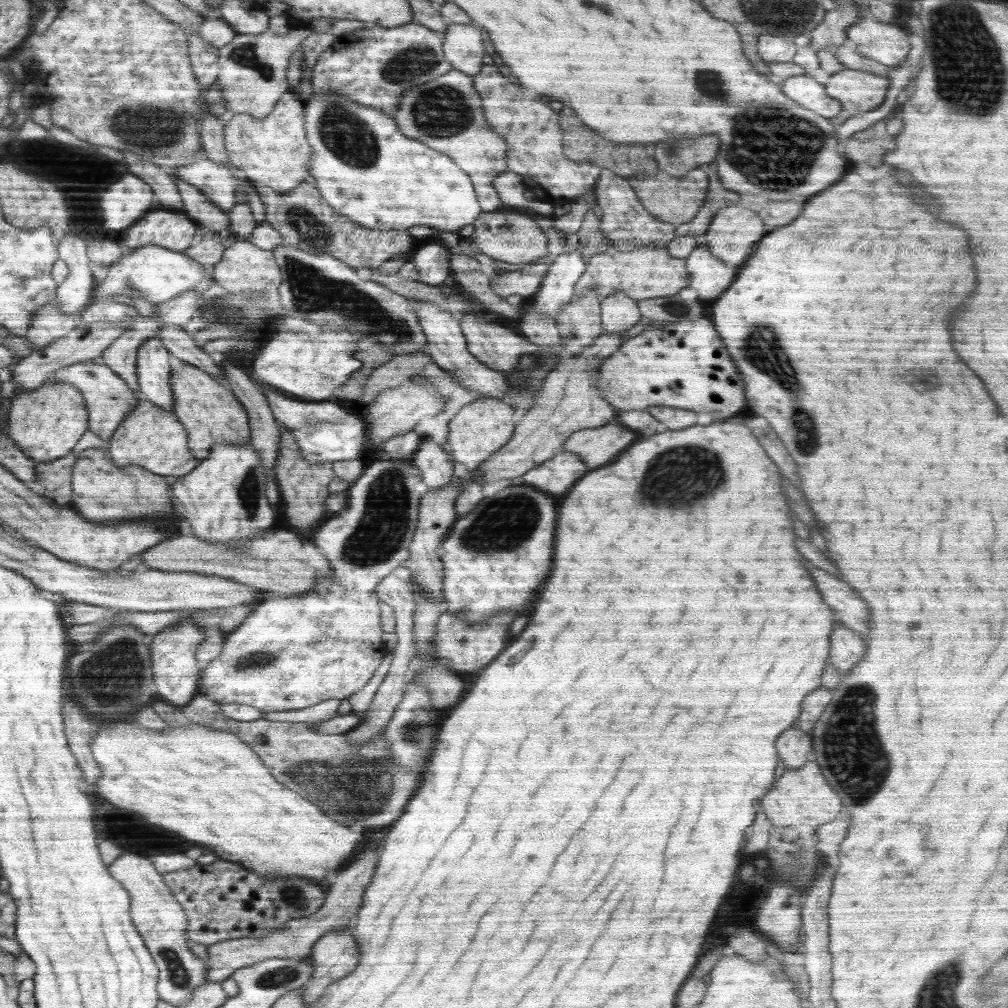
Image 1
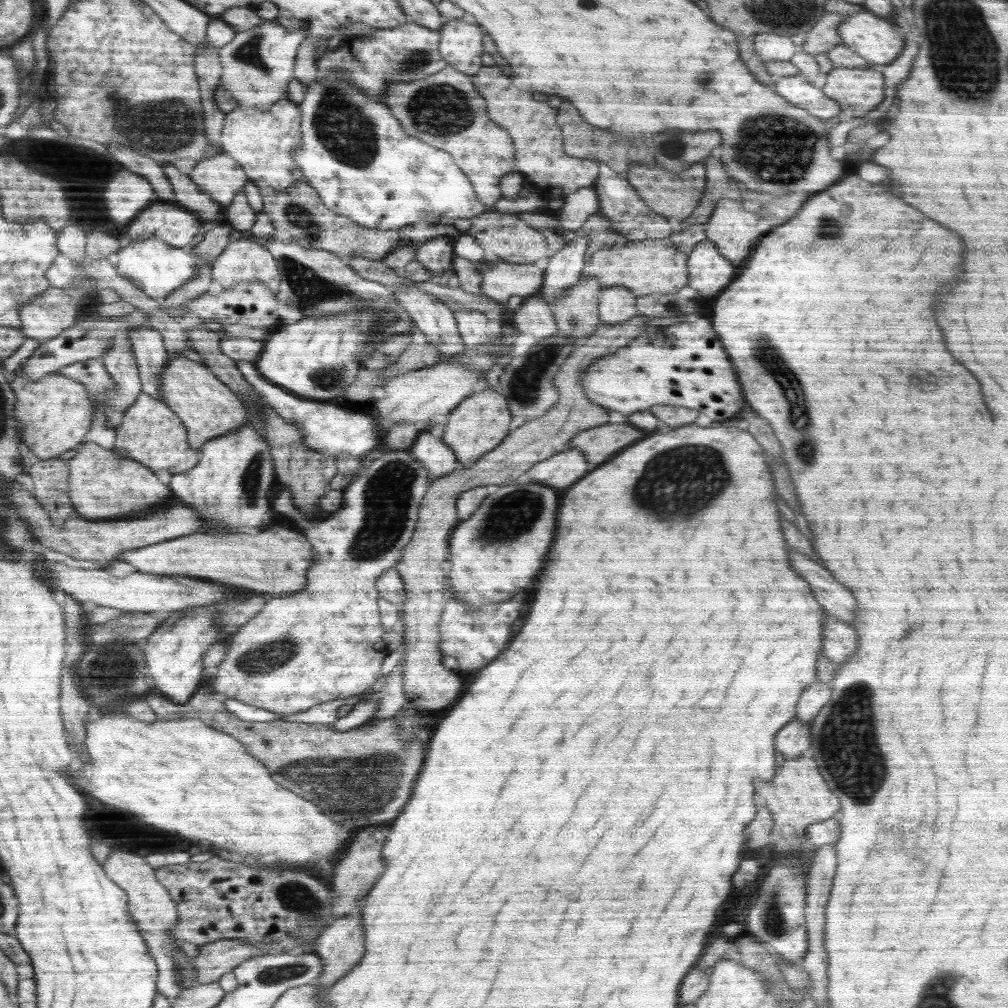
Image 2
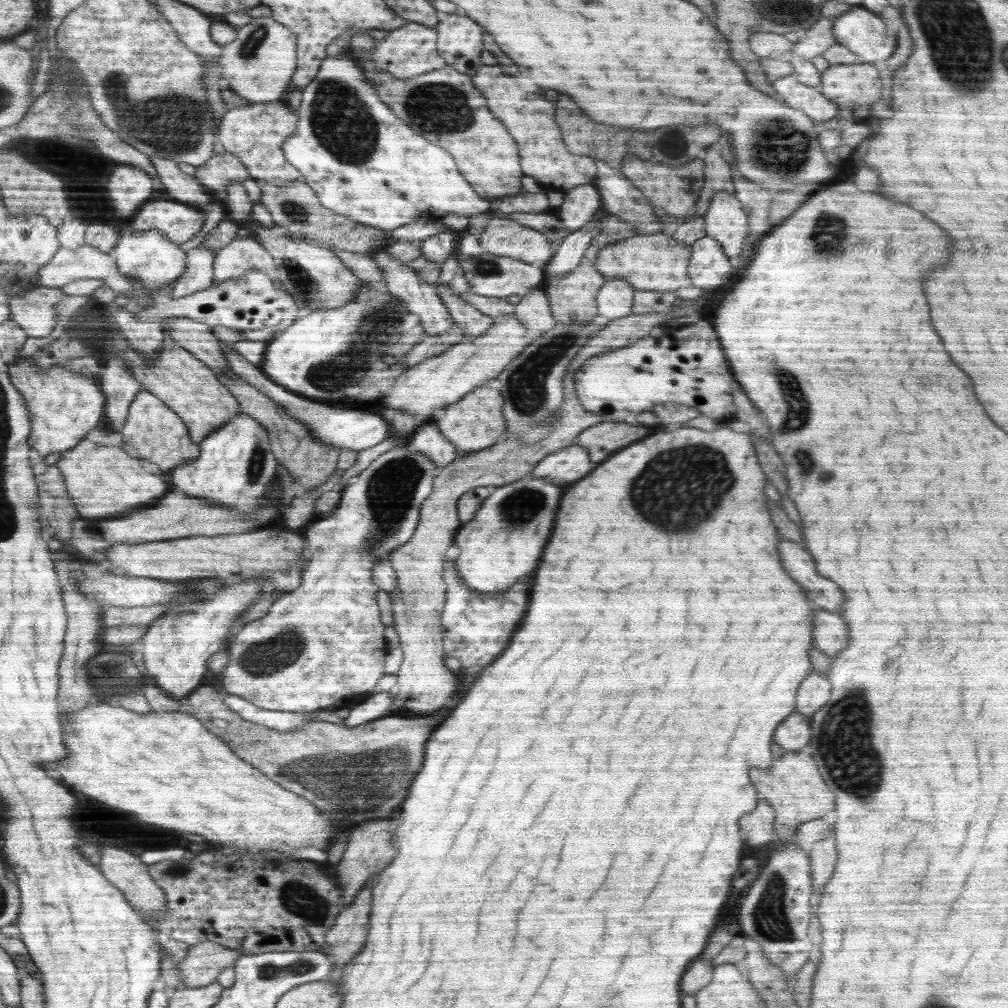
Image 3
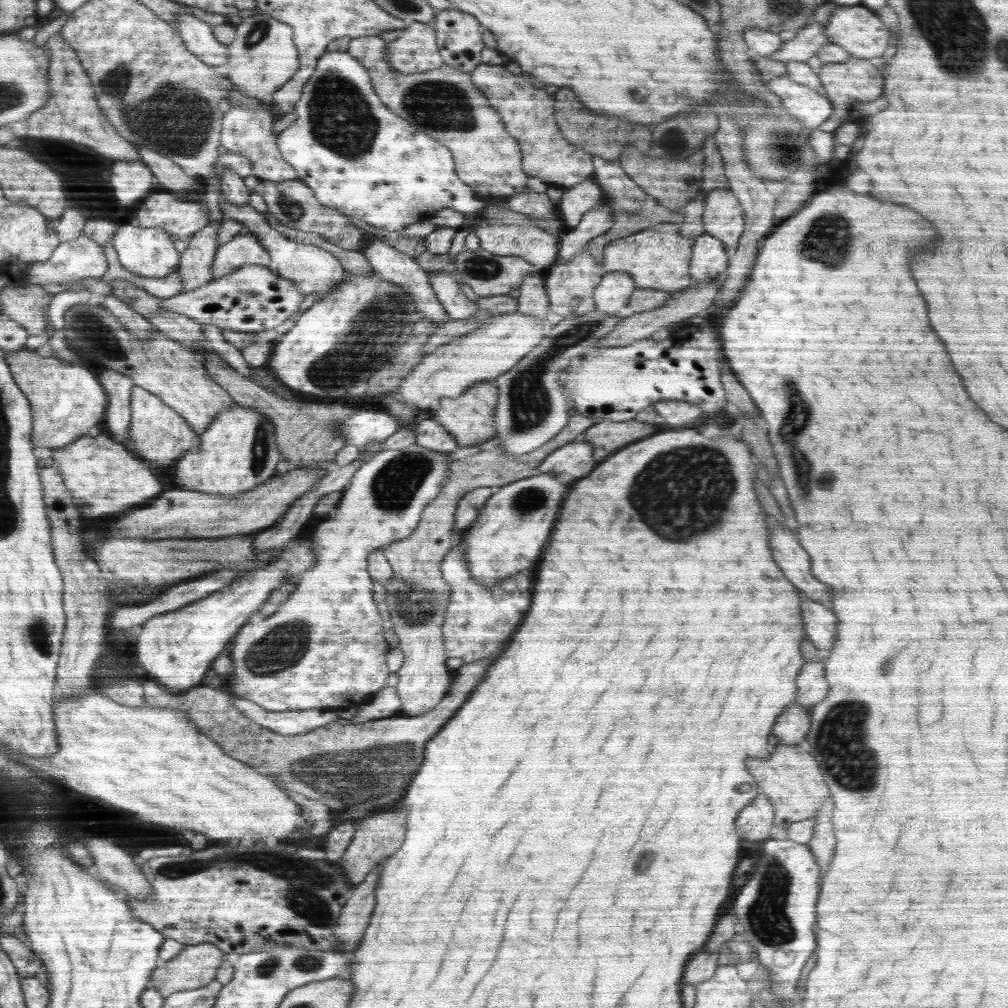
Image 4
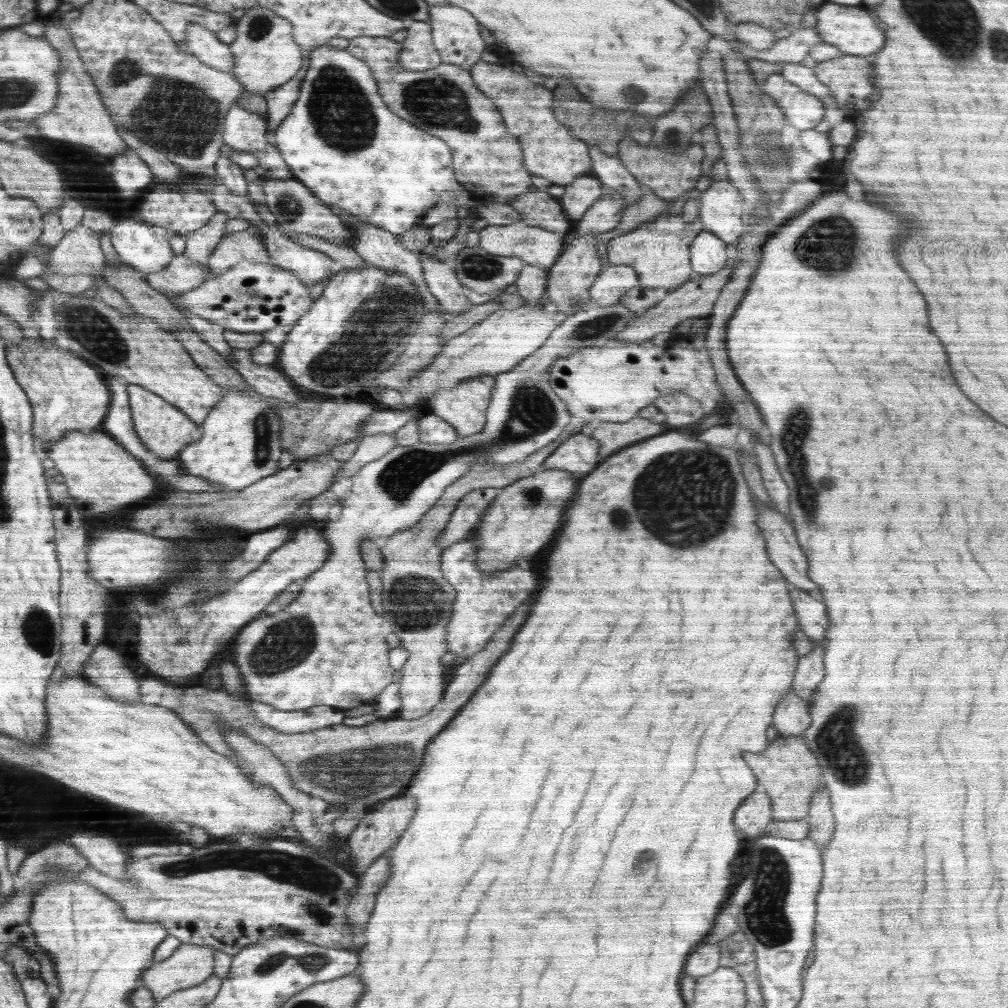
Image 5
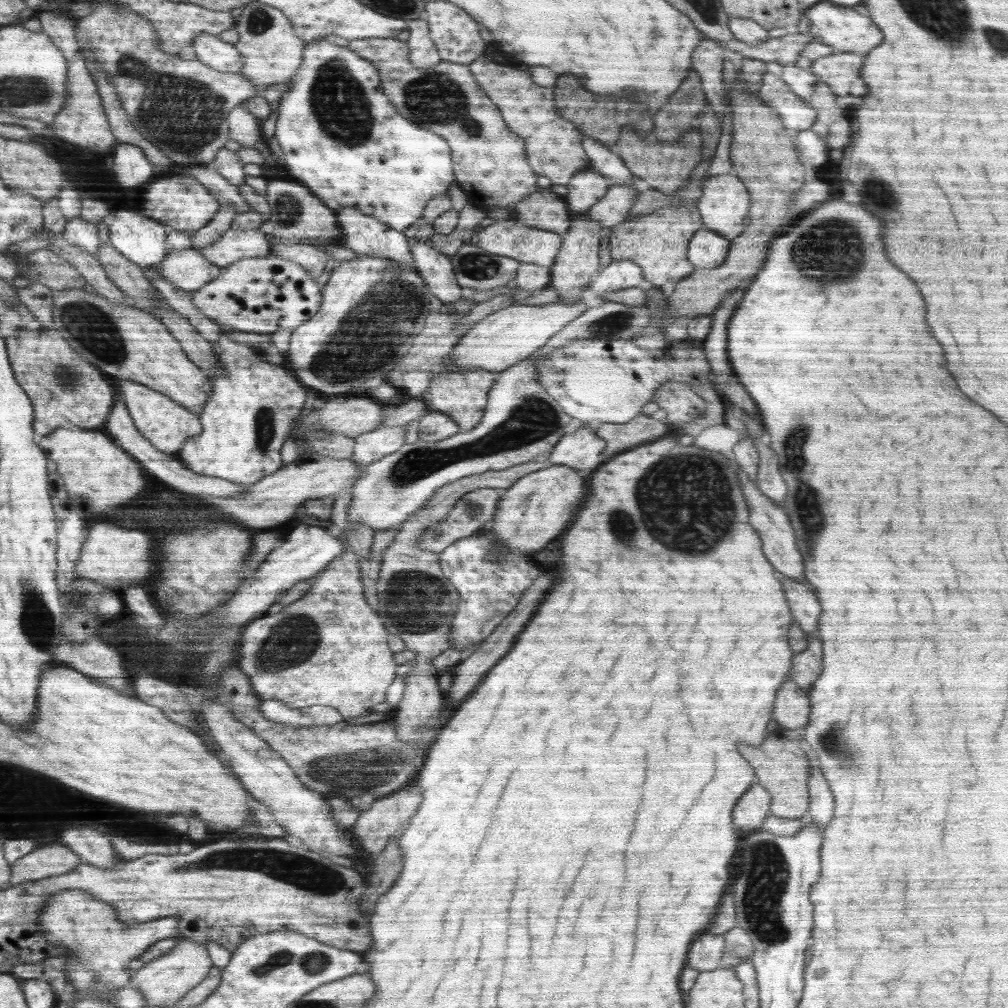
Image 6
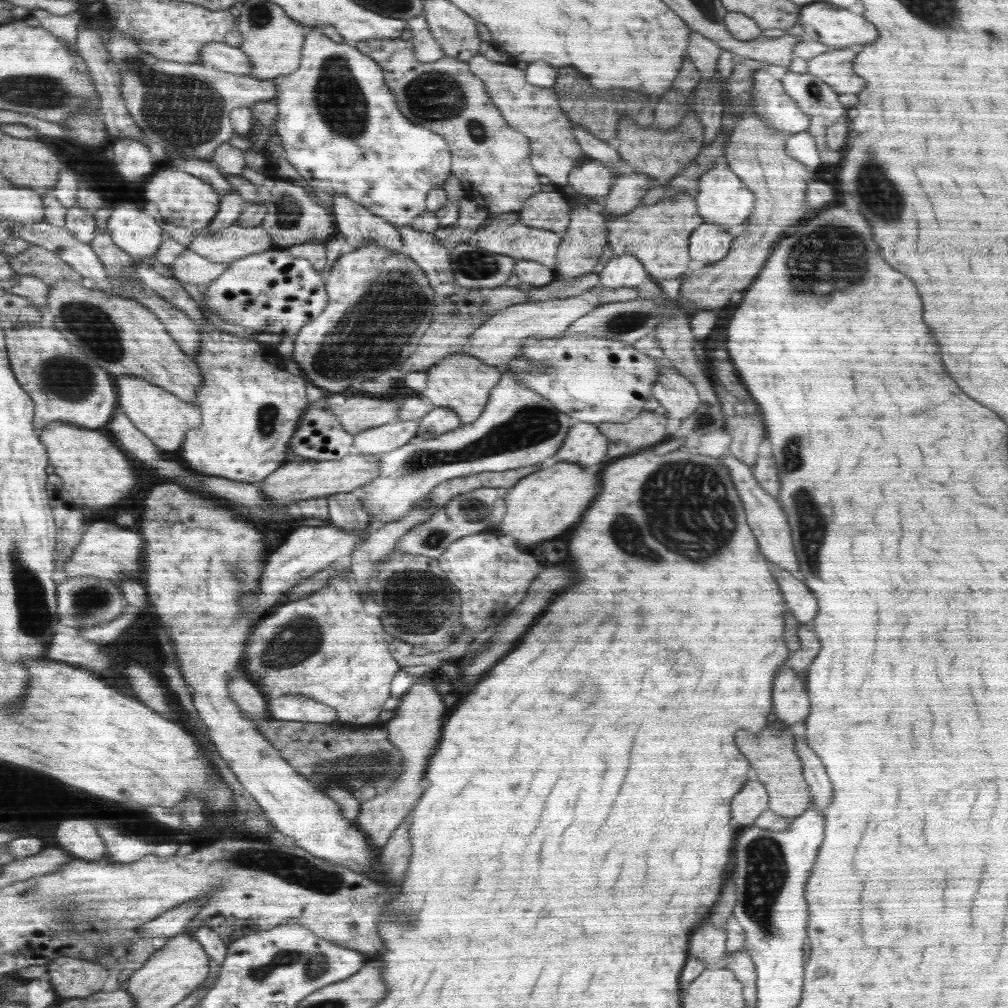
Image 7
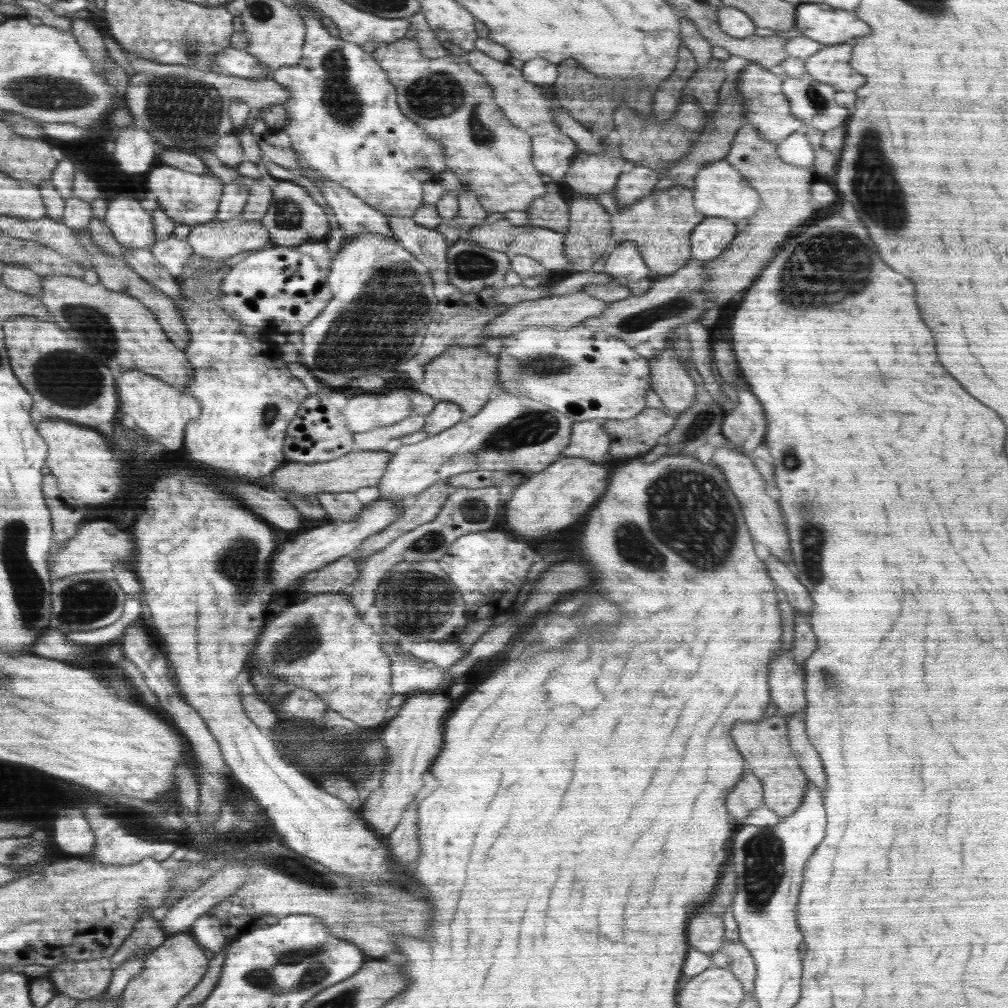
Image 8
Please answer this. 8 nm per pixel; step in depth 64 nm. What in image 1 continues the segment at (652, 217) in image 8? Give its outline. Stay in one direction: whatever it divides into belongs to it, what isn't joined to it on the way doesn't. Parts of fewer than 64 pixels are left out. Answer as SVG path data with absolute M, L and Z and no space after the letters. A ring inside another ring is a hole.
M644 246L627 252L606 250L598 253L585 264L585 272L574 286L573 298L581 298L588 292L595 293L599 300L606 299L612 294L623 293L636 302L675 296L689 286L690 278L686 273L685 260L672 258L669 254L668 246Z

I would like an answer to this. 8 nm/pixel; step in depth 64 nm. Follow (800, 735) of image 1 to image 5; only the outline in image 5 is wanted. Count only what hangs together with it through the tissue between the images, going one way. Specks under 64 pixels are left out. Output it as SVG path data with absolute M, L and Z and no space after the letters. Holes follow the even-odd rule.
M790 690L788 698L782 698L782 702L776 706L774 722L772 726L780 732L781 737L796 737L803 735L804 730L810 726L810 703Z

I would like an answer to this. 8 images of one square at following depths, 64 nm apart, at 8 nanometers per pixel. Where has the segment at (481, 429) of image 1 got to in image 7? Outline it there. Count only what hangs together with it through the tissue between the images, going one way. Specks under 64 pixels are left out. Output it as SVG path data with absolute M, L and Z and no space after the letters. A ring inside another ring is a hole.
M459 351L442 357L440 362L428 368L427 386L421 396L428 398L435 407L450 408L459 416L461 424L472 424L487 406L492 388L500 380L502 370L482 364L474 356Z

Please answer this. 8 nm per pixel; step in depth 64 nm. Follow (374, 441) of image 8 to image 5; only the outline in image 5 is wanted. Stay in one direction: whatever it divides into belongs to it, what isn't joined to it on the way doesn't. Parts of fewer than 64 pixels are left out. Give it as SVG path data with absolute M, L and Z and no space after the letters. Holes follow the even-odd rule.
M392 432L392 434L374 434L374 436L368 435L364 436L362 440L358 440L354 456L342 463L342 469L334 475L330 487L344 480L344 478L351 477L365 464L378 460L378 458L394 449L396 447L394 446L394 437L396 437L396 432Z

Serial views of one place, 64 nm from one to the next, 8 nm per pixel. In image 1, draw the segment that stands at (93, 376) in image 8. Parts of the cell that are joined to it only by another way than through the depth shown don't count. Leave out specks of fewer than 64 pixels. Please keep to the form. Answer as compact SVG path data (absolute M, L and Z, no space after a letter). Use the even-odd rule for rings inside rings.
M45 381L31 392L20 393L14 389L10 394L11 412L7 435L16 442L25 456L37 463L52 463L66 456L88 430L84 396L72 384Z

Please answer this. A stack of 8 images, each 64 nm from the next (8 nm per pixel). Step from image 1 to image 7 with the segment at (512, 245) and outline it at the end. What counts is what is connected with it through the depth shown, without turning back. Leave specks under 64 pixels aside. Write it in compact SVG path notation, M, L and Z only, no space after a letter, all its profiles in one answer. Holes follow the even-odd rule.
M499 221L490 225L483 225L474 234L474 240L482 249L495 252L498 255L510 256L516 260L530 260L546 266L550 270L556 267L556 256L562 235L542 228L534 228L522 224L520 221L509 223Z

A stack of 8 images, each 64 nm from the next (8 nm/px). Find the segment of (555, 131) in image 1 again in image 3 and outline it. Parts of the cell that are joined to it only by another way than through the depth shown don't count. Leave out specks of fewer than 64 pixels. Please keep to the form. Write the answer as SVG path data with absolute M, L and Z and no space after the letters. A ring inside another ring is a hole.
M482 65L476 74L471 76L473 85L486 96L490 112L508 128L510 136L518 144L520 168L526 176L536 178L544 190L563 193L584 184L593 184L597 175L596 160L591 156L580 156L566 152L558 124L554 122L556 106L542 96L524 94L520 96L520 88L516 86L514 76L508 76L500 70L500 66Z

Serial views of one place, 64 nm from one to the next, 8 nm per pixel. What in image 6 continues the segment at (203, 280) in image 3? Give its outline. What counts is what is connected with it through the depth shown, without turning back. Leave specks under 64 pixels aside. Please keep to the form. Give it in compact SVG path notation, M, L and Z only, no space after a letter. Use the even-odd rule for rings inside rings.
M219 206L218 212L204 225L192 233L190 237L190 249L200 253L202 248L214 244L224 232L231 228L232 219L236 216L236 212L230 206Z

